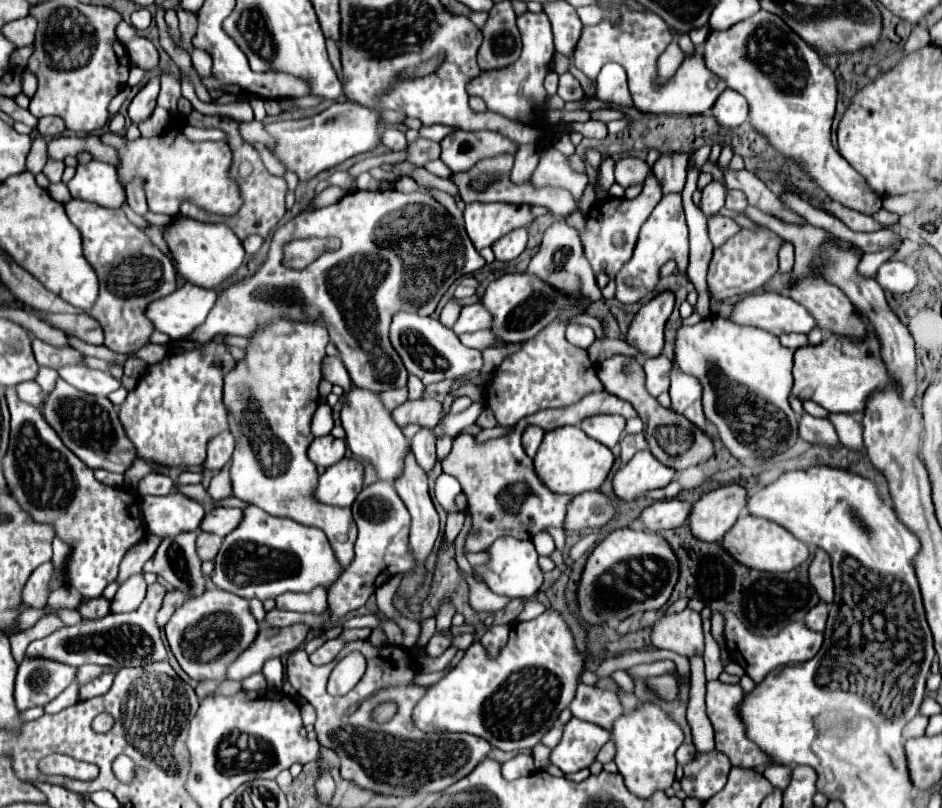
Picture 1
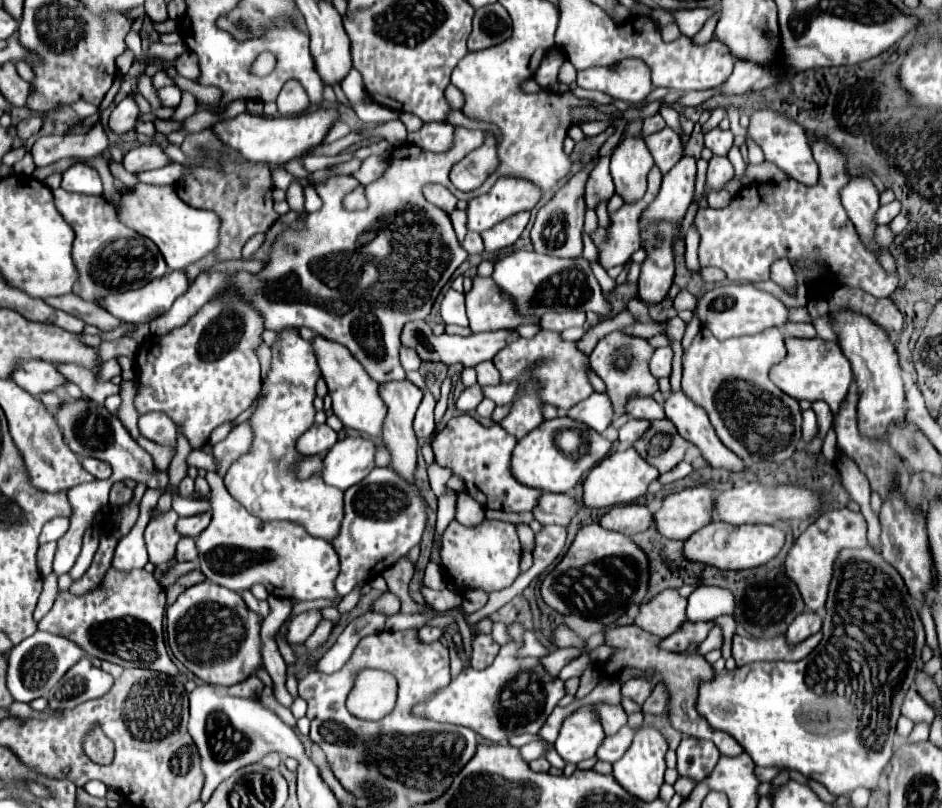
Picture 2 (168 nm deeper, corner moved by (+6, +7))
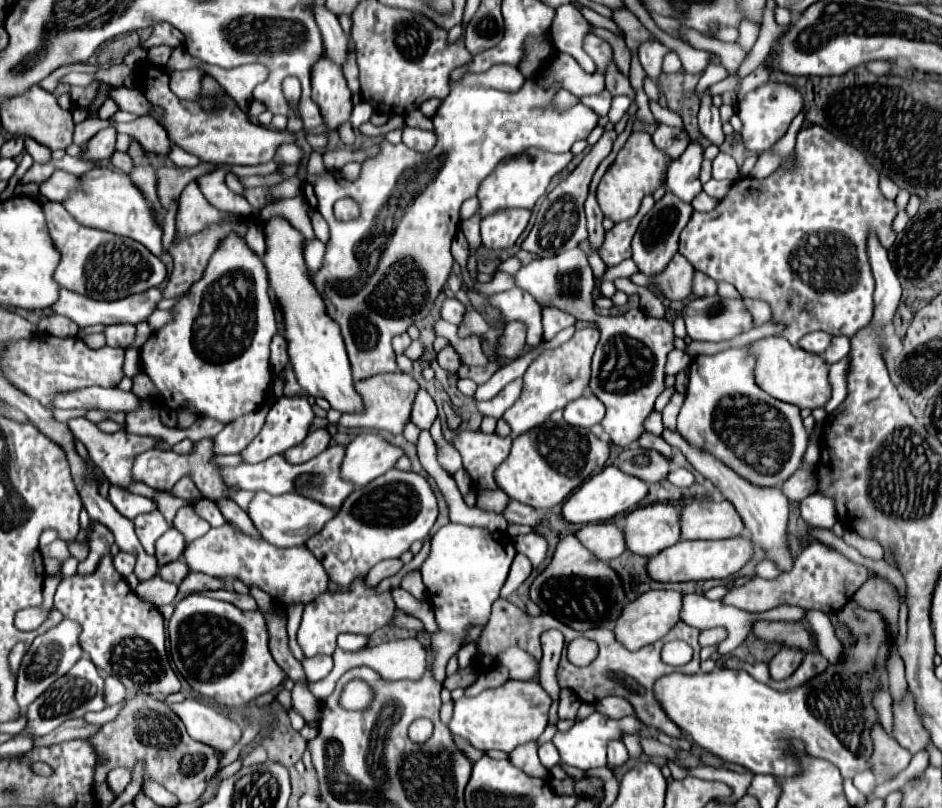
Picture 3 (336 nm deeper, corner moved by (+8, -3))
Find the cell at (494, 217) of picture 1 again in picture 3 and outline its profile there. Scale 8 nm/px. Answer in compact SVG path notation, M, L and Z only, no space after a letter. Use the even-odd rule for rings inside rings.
M529 148L527 152L523 152L523 156L503 160L503 164L497 164L495 172L491 172L491 176L487 176L487 180L483 180L483 184L479 186L477 196L481 202L481 218L499 208L533 208L535 202L545 194L551 178L561 172L571 162L571 158L571 152L551 154L543 152L541 148Z

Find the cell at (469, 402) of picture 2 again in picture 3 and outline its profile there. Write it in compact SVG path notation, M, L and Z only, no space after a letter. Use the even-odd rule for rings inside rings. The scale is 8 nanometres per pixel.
M517 378L517 380L513 380L511 384L507 384L505 390L501 390L495 398L491 398L491 400L487 400L487 402L477 402L477 408L479 408L479 412L485 414L485 416L499 418L511 404L515 404L515 400L519 398L521 390L523 390L523 380Z

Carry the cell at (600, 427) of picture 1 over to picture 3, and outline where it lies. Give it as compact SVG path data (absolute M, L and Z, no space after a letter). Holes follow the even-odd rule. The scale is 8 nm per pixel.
M581 396L577 400L571 400L563 410L563 418L567 424L583 426L583 428L591 428L593 424L599 424L603 414L605 414L605 406L595 396Z

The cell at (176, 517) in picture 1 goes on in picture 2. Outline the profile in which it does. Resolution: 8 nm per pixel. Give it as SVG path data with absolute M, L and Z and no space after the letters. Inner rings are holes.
M83 398L83 400L65 400L61 404L61 408L55 414L57 424L63 432L65 442L69 444L69 448L79 456L79 458L97 458L103 462L109 462L113 468L113 476L115 482L117 480L125 480L131 478L135 482L145 482L150 489L163 490L163 494L173 494L173 510L179 516L193 516L193 514L201 514L207 512L211 506L207 500L199 500L193 496L179 496L177 488L169 486L169 477L166 472L153 472L153 460L151 456L129 436L129 432L125 430L125 426L121 424L121 420L111 414L103 404L91 400L91 398Z

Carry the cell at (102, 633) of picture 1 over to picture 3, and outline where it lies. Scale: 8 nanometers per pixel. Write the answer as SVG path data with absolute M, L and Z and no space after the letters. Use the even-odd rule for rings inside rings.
M103 556L91 574L65 576L55 592L55 608L81 624L81 648L93 664L109 676L121 680L129 692L139 694L173 694L181 690L181 682L171 670L165 652L165 624L163 616L149 602L141 602L129 588L125 578L115 572L111 556Z

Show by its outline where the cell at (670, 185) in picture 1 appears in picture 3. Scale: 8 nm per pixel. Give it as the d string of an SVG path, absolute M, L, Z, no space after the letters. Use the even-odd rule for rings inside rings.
M659 124L657 130L653 132L653 142L657 148L665 150L671 158L677 158L683 154L683 150L687 148L689 134L683 128L673 128L667 124Z

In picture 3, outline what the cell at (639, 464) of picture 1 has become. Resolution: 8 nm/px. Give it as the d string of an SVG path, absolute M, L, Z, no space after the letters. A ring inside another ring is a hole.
M607 466L603 468L599 474L591 476L589 480L585 480L563 504L563 518L571 524L595 524L595 522L607 522L611 518L615 518L617 514L623 514L623 512L629 512L633 510L641 500L643 496L647 494L649 486L635 478L635 476L629 476L625 472L621 472L617 466Z

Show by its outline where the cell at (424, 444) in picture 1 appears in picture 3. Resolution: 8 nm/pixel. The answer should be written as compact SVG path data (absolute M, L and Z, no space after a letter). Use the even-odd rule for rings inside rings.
M419 388L419 392L415 394L413 400L413 410L411 410L411 420L421 428L421 430L429 430L433 420L437 416L437 406L433 402L433 398L429 396L427 390Z

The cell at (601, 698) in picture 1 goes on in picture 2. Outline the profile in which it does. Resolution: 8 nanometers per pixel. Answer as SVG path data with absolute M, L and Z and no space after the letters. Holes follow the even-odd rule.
M597 702L593 706L593 710L599 716L599 720L601 720L603 730L605 730L607 736L615 734L621 726L627 724L627 714L625 714L623 706L619 706L619 704L613 706L613 704L607 704L607 702Z

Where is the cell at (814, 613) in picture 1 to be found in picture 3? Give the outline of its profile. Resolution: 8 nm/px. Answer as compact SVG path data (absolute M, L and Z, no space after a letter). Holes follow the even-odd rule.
M781 648L779 654L773 656L773 660L769 662L769 672L773 680L785 680L785 676L791 676L791 672L795 672L795 668L801 664L803 660L803 652L797 652L793 648Z

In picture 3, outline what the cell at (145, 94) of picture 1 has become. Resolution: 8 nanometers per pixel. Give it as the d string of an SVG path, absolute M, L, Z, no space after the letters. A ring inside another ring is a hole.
M105 128L85 144L81 158L89 162L101 162L111 158L113 152L115 152L115 128Z

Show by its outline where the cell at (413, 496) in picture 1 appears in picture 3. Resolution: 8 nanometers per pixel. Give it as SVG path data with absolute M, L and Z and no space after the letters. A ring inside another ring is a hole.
M393 372L393 374L379 374L379 376L371 376L367 380L355 382L355 388L359 392L359 396L363 398L363 412L351 412L351 414L343 414L339 424L345 428L351 428L351 424L357 424L361 428L367 430L387 430L393 434L401 434L403 426L411 420L411 404L413 404L413 396L419 388L419 384L415 382L415 378L411 374L405 372Z

